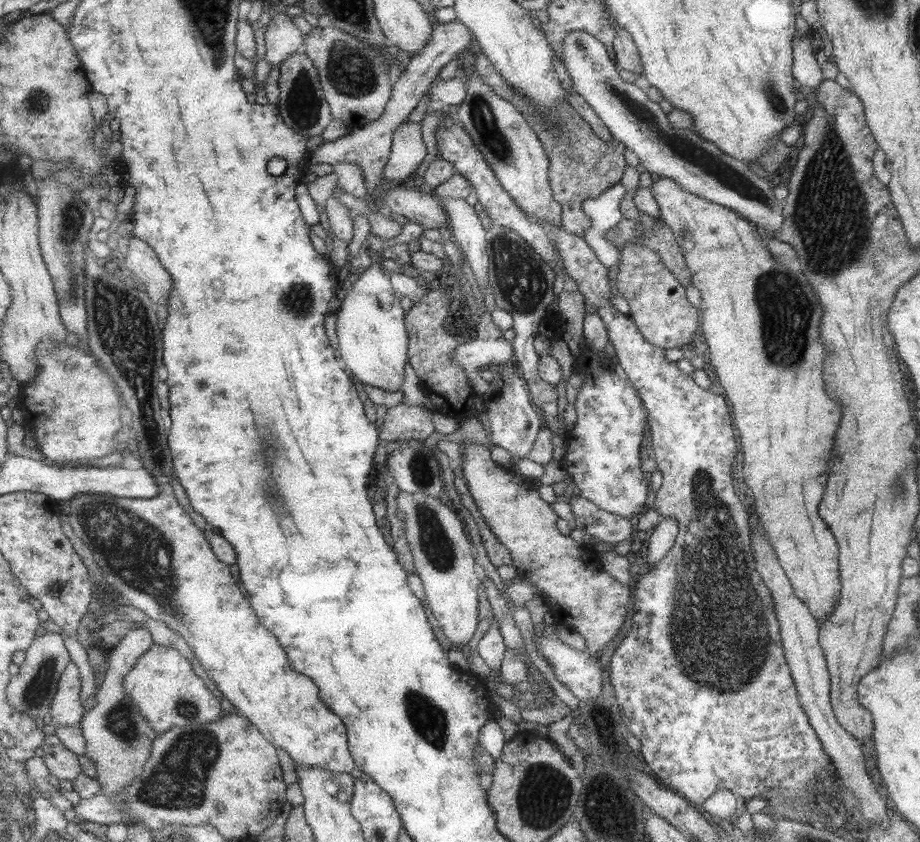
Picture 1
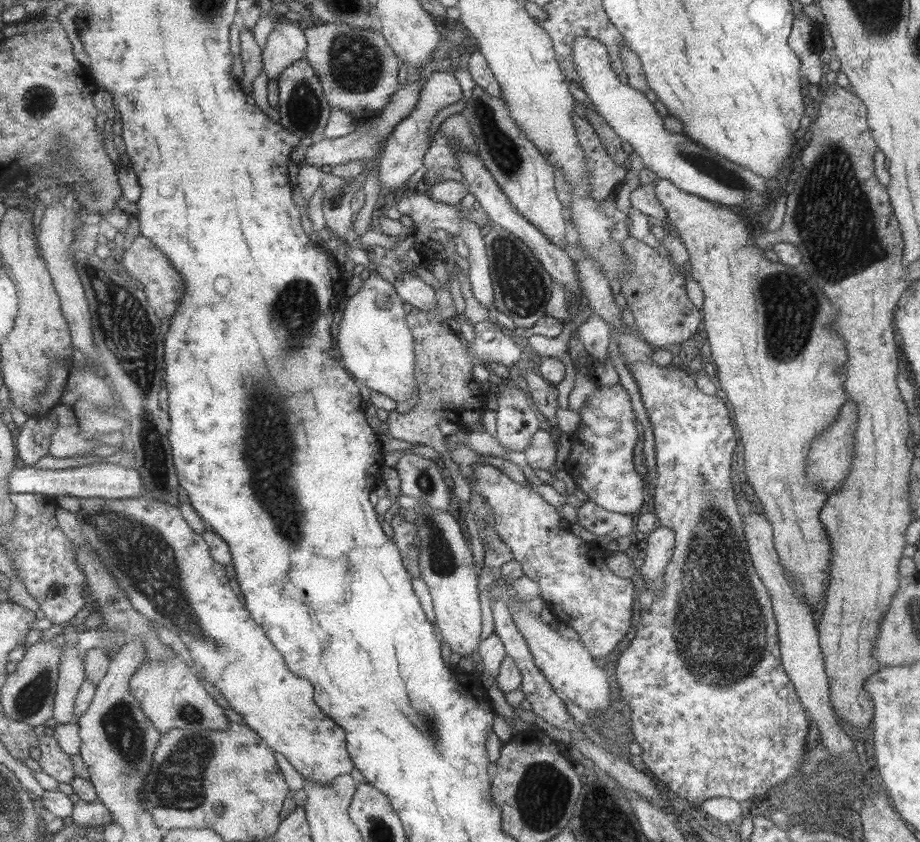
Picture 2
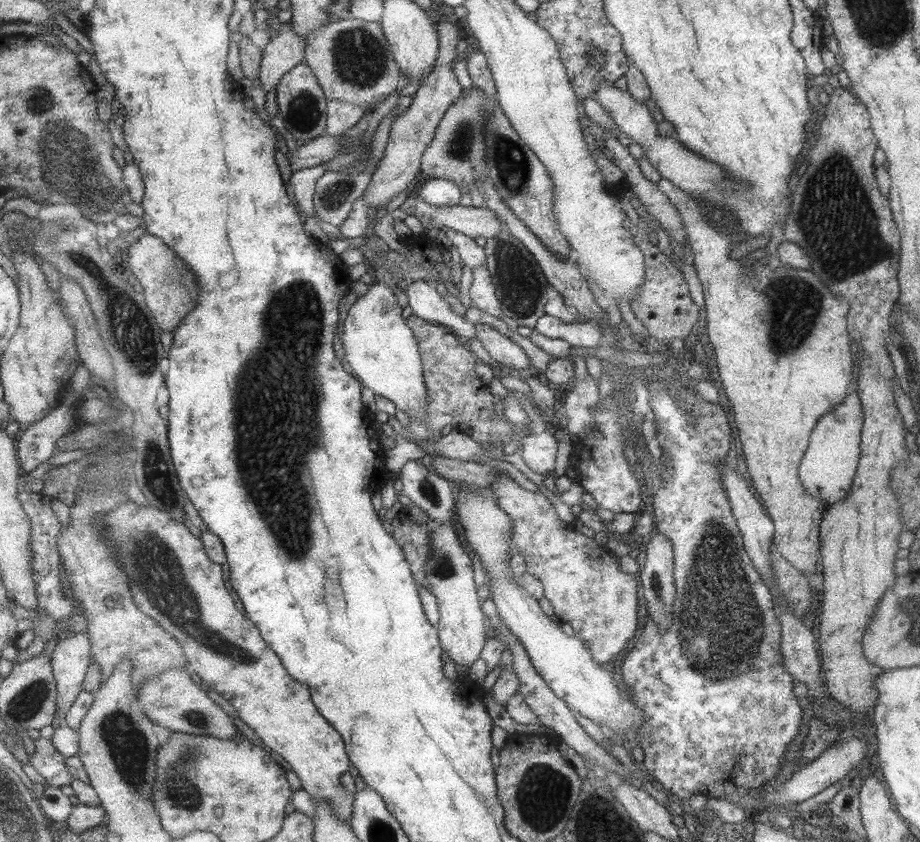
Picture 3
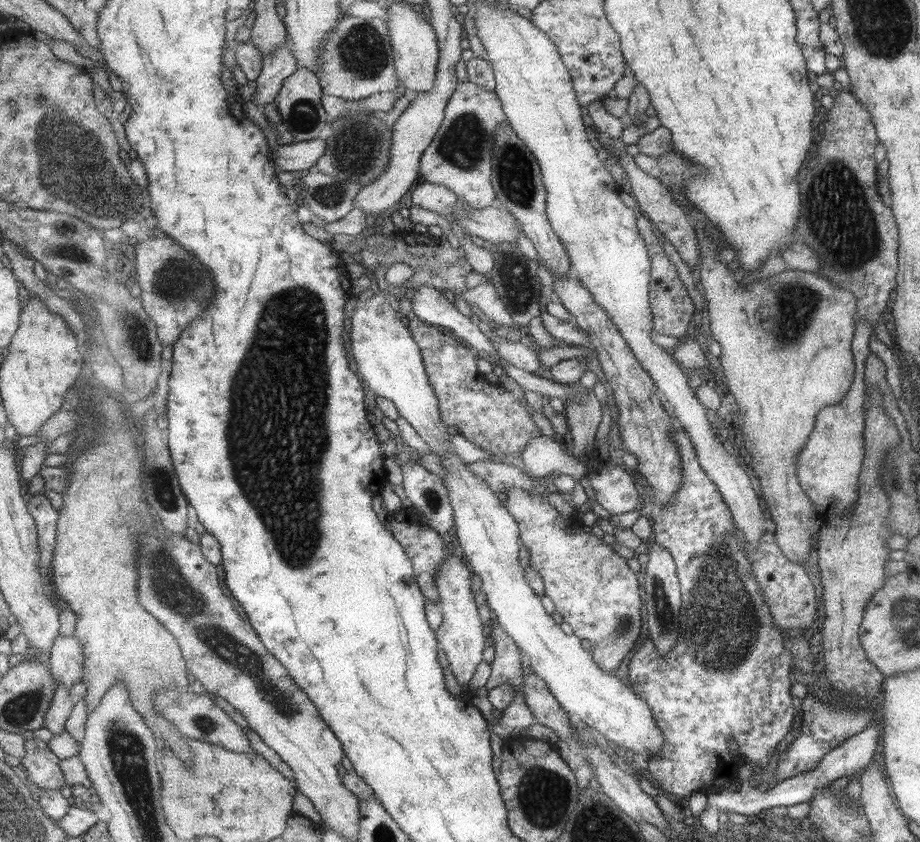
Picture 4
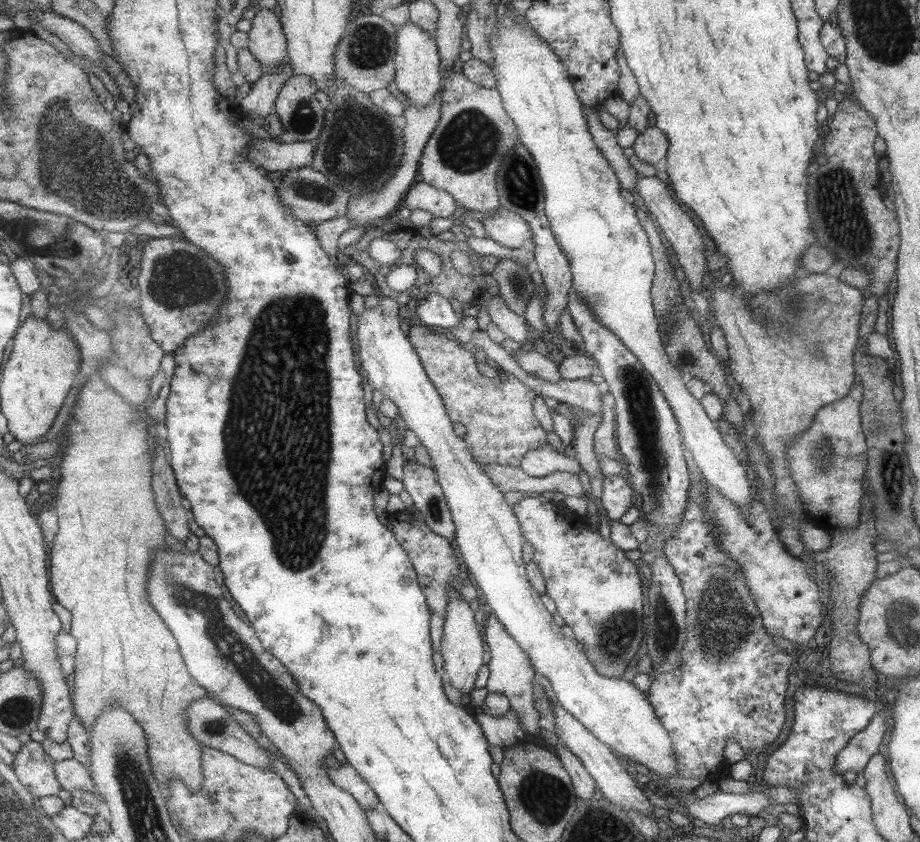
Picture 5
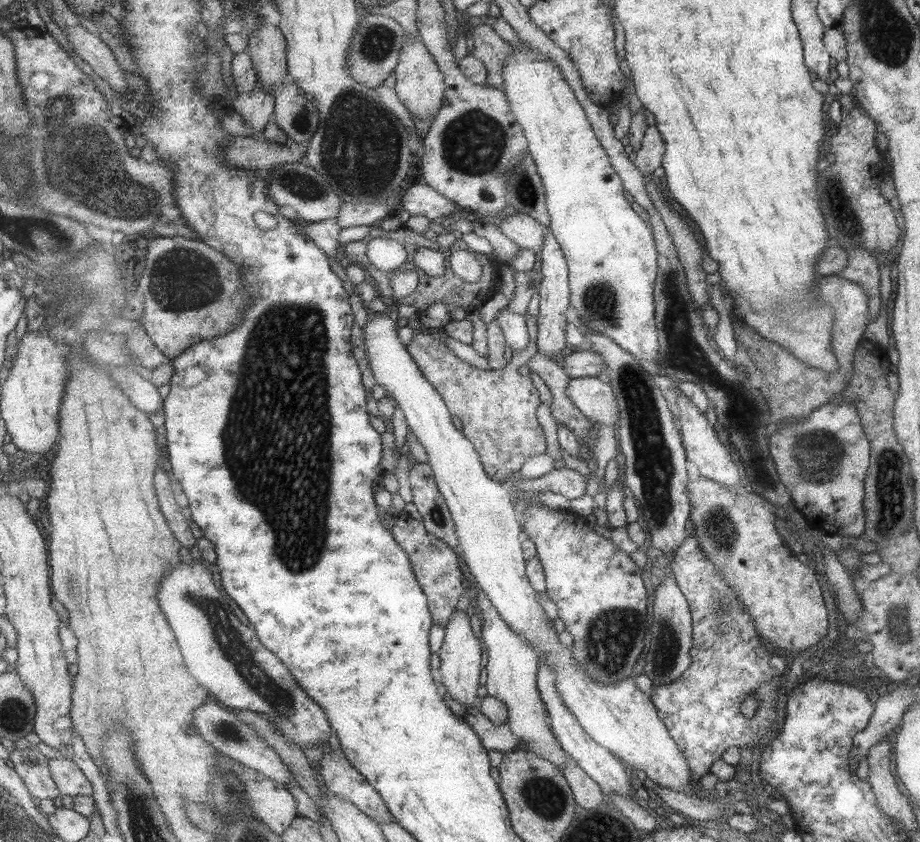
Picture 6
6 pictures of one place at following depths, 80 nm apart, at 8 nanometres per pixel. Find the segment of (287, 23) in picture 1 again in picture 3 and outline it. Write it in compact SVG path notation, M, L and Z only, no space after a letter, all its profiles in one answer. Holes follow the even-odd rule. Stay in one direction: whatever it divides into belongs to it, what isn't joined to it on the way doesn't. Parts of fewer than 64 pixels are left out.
M286 25L278 34L271 36L265 46L262 60L260 83L267 93L278 89L283 77L293 70L296 64L303 62L305 39Z

